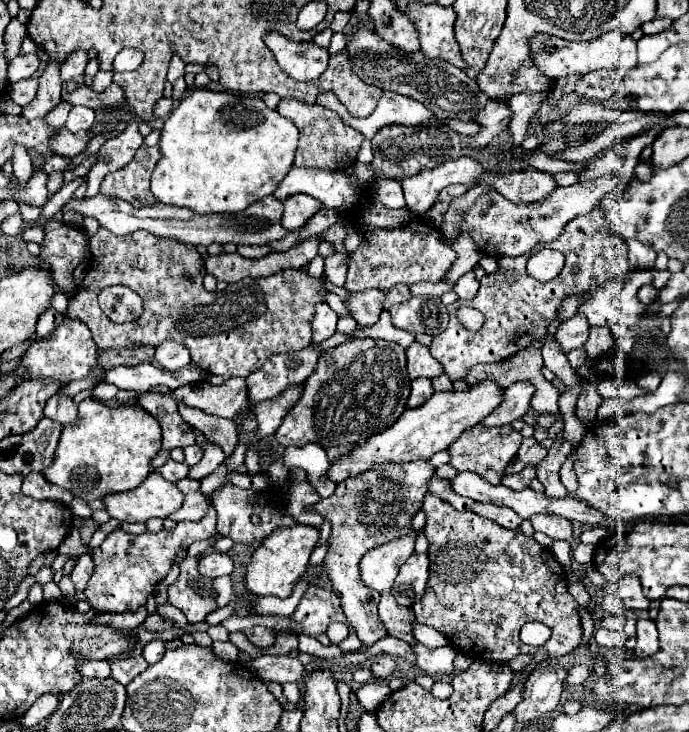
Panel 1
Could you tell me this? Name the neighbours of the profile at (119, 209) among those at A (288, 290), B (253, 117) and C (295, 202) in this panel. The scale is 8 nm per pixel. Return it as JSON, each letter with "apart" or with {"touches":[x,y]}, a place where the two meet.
{"A":{"touches":[148,232]},"B":{"touches":[215,212]},"C":{"touches":[281,216]}}

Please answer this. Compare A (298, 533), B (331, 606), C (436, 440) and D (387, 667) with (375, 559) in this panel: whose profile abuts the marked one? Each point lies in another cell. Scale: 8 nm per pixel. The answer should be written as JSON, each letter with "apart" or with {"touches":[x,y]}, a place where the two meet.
{"A":"apart","B":"apart","C":"apart","D":"apart"}

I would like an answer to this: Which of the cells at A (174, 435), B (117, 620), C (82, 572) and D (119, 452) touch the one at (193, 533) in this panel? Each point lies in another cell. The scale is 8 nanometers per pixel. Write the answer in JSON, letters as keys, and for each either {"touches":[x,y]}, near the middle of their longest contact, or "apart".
{"A":"apart","B":{"touches":[122,611]},"C":{"touches":[92,572]},"D":"apart"}

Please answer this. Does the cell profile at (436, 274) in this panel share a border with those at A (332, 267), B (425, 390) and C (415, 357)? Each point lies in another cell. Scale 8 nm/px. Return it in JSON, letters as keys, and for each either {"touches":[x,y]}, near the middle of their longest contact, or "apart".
{"A":{"touches":[347,270]},"B":"apart","C":"apart"}

